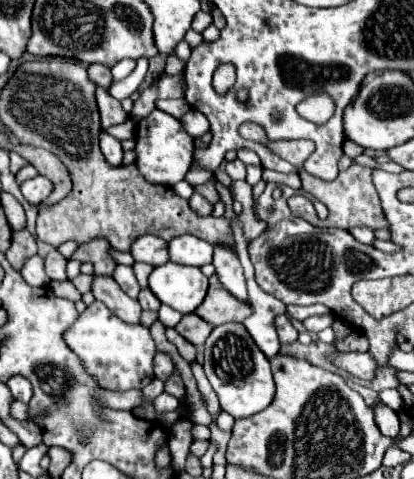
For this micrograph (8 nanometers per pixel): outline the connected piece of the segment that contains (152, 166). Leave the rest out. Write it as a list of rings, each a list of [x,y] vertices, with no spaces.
[[[154,110],[148,118],[136,124],[136,166],[152,184],[172,187],[182,181],[190,169],[194,156],[194,138],[182,128],[180,120],[162,110]]]

